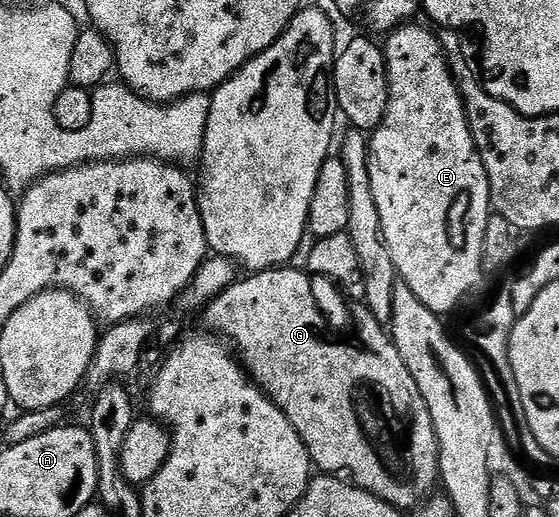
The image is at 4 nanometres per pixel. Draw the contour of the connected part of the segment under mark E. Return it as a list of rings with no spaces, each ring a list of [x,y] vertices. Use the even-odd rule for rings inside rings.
[[[407,25],[397,27],[384,39],[386,53],[386,72],[388,73],[388,109],[384,113],[384,121],[369,136],[369,159],[367,161],[368,176],[371,177],[373,200],[376,201],[377,212],[380,215],[380,225],[383,227],[384,241],[387,242],[388,252],[392,255],[392,264],[397,271],[397,278],[428,305],[435,315],[446,317],[446,314],[473,289],[478,283],[478,278],[484,275],[482,269],[482,250],[484,249],[484,229],[488,229],[488,221],[492,214],[490,201],[490,182],[488,173],[484,169],[484,161],[474,144],[474,138],[468,125],[466,106],[462,100],[453,71],[446,62],[446,54],[442,52],[442,40],[437,34],[429,31],[431,28]]]

